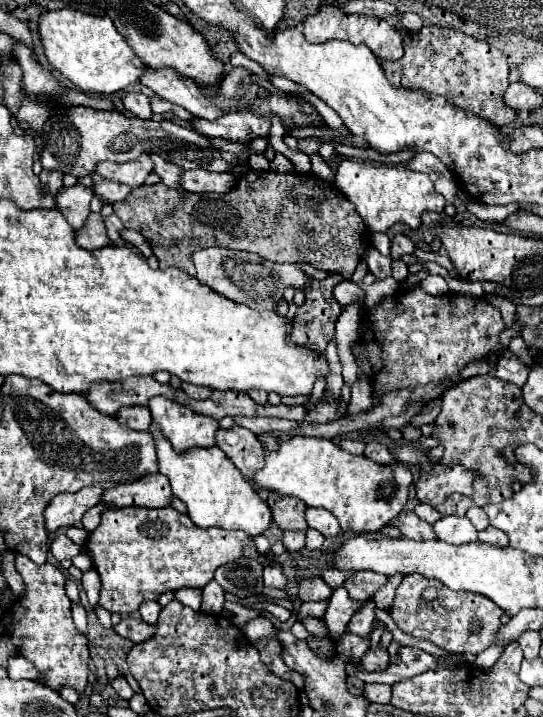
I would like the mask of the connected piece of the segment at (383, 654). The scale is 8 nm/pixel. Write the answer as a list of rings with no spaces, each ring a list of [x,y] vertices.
[[[377,648],[377,650],[367,650],[361,658],[361,666],[369,672],[377,672],[377,670],[383,670],[389,666],[389,654],[387,650],[383,648]]]

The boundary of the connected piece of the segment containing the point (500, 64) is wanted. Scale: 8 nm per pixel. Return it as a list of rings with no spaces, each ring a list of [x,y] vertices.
[[[441,26],[407,32],[403,48],[405,54],[401,60],[381,64],[393,86],[445,96],[451,104],[473,112],[493,126],[505,126],[515,120],[517,112],[503,102],[503,90],[509,86],[509,64],[499,50],[473,36]]]

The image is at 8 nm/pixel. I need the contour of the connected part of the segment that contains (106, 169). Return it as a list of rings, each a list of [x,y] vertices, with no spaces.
[[[149,154],[139,156],[139,160],[133,162],[125,162],[125,164],[115,164],[115,162],[99,162],[95,168],[95,174],[113,180],[113,182],[121,182],[127,184],[131,188],[137,188],[145,182],[147,174],[153,170],[153,162],[149,158]]]

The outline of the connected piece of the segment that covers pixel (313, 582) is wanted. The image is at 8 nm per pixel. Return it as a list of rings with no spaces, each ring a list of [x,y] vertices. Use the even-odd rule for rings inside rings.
[[[309,576],[299,580],[299,600],[309,602],[309,600],[329,600],[333,594],[331,586],[321,578],[321,576]]]

